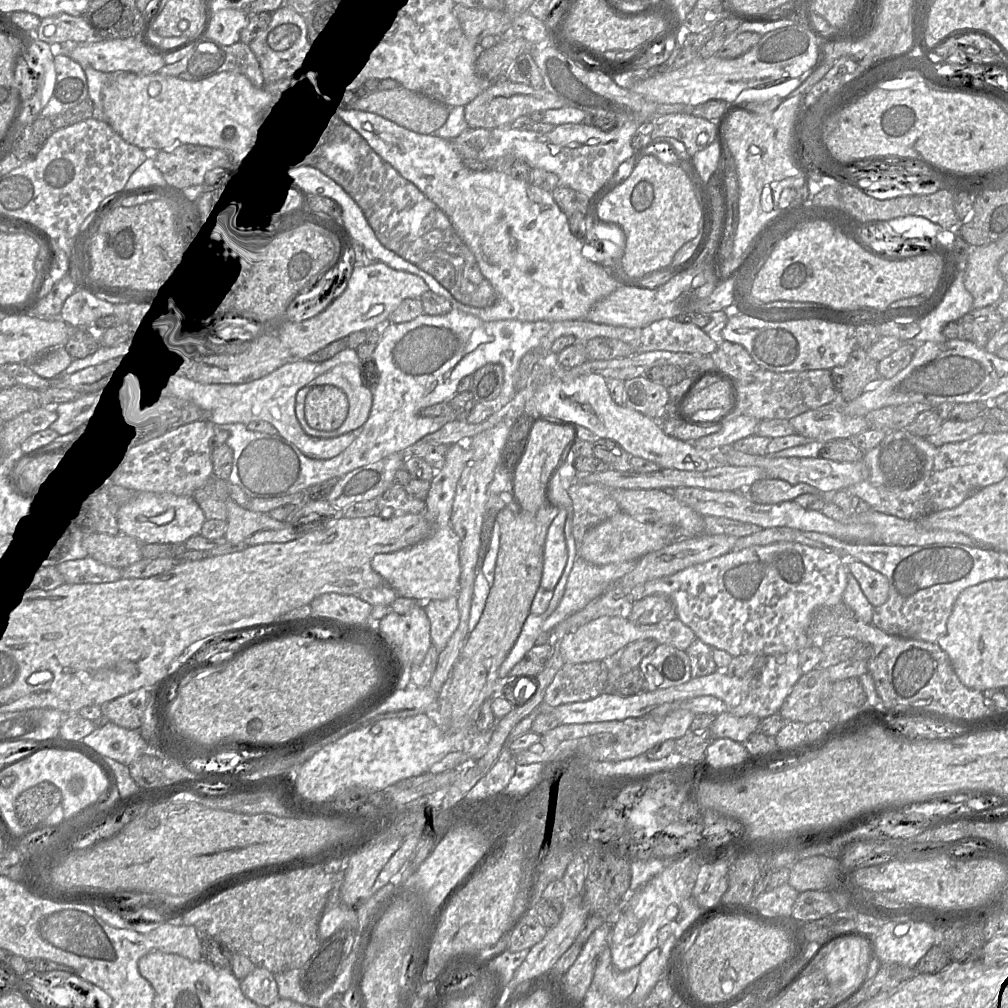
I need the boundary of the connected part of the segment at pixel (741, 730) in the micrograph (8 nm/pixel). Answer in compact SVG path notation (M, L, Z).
M724 712L716 716L709 727L714 739L728 738L743 743L758 729L760 720L753 716L738 717Z

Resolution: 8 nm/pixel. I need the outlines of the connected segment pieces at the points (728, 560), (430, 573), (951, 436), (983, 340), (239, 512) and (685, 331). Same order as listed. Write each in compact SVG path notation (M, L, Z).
M777 542L730 551L673 575L647 581L634 587L627 599L635 602L646 596L664 595L673 602L677 618L694 631L697 639L711 648L725 651L732 657L768 657L799 652L814 645L807 635L811 616L821 606L843 601L848 575L847 563L837 553L800 543Z
M470 438L449 445L443 467L435 470L425 498L424 515L430 524L429 534L419 543L390 553L376 554L371 567L381 575L398 596L417 601L443 600L457 596L460 590L461 566L459 539L450 524L457 482L471 458Z
M984 413L970 421L944 420L942 426L926 439L934 446L967 440L983 432Z
M986 306L973 308L958 322L961 326L961 339L985 348L989 340L1003 326L1005 319L997 311L996 306Z
M232 498L226 502L228 528L225 537L229 543L256 546L266 543L284 543L301 537L301 533L286 521L272 518L268 513L254 512L238 505Z
M663 318L657 320L640 330L639 337L635 342L630 343L634 346L635 352L650 352L650 351L671 351L671 352L682 352L690 354L702 354L711 355L717 349L717 343L711 339L702 328L696 326L693 323L681 322L677 319Z

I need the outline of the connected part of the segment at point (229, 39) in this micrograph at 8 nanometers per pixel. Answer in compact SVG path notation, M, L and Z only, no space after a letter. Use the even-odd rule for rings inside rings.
M222 9L214 12L208 38L225 46L240 41L240 32L249 22L249 17L242 9Z

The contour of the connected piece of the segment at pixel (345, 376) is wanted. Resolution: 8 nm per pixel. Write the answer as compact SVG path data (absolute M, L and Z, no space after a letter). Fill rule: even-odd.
M342 363L336 365L326 373L316 377L312 381L310 381L307 385L301 388L296 396L296 416L303 427L303 429L312 436L320 437L320 438L334 438L345 433L348 433L352 430L357 429L358 427L362 427L367 421L373 403L373 391L371 388L371 384L375 384L377 382L375 379L371 379L370 376L364 374L362 365L353 364L353 363ZM323 384L334 384L341 387L347 395L349 401L349 412L347 418L343 422L343 424L332 431L321 431L312 428L309 424L306 424L306 416L305 416L305 400L308 394L308 389L310 387L315 387L317 385Z

